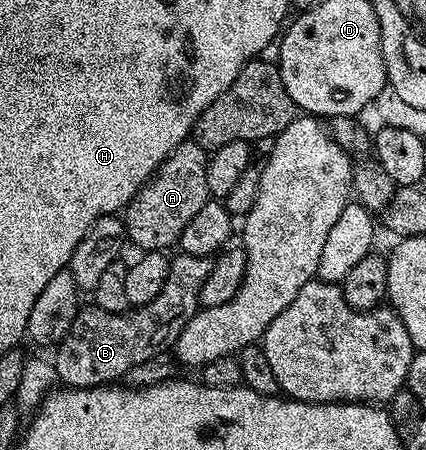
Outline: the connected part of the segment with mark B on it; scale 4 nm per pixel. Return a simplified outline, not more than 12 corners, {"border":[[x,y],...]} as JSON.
{"border":[[176,253],[165,288],[122,314],[84,305],[59,339],[64,387],[126,379],[200,309],[211,258]]}

